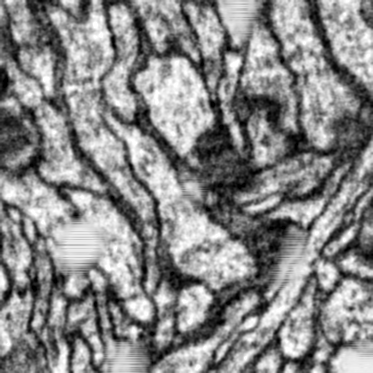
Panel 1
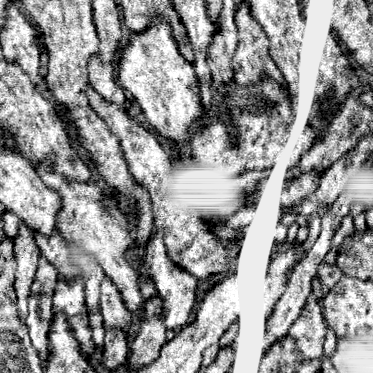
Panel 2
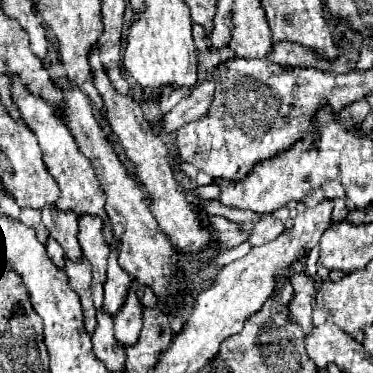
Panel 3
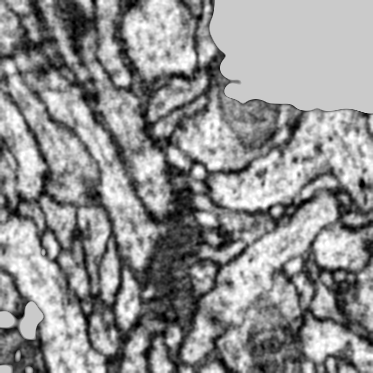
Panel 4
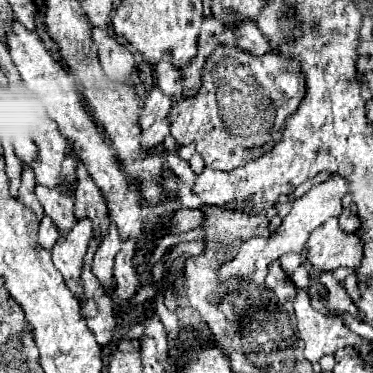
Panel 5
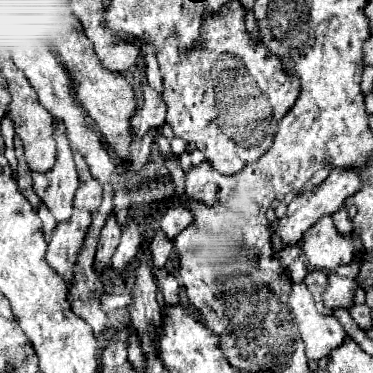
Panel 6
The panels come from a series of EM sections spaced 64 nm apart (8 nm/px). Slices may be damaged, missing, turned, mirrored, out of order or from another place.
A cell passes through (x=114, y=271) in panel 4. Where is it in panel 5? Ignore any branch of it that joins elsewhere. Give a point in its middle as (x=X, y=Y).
(x=103, y=263)

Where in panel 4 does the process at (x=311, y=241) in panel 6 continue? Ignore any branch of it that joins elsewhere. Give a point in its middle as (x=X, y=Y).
(x=337, y=248)

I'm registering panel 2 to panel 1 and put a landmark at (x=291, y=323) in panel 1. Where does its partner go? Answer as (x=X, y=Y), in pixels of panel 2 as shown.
(x=301, y=324)

